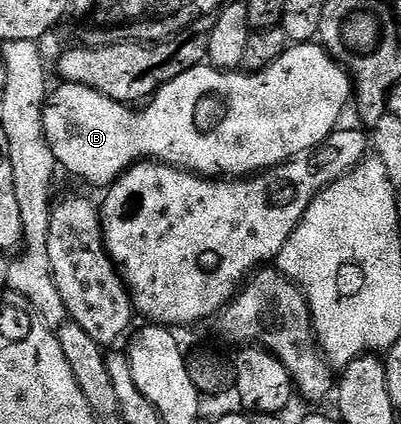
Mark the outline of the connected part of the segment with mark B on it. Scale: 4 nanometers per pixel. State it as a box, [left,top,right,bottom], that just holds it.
[42,42,352,188]

